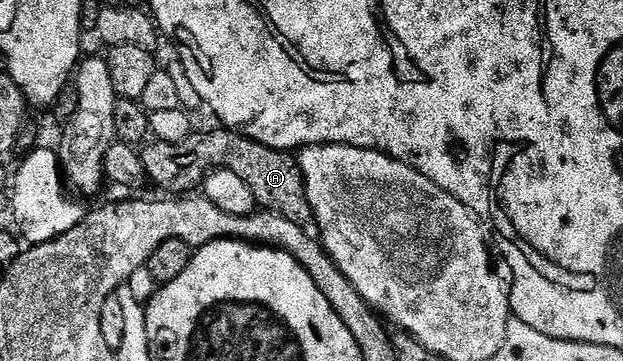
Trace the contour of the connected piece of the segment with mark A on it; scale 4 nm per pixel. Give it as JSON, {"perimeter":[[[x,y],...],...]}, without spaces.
{"perimeter":[[[215,128],[209,133],[193,132],[191,137],[182,139],[182,143],[153,140],[152,145],[141,148],[139,155],[147,180],[169,189],[172,192],[169,194],[188,195],[195,190],[192,189],[195,185],[196,188],[203,186],[204,178],[212,170],[232,171],[253,192],[257,206],[290,219],[290,223],[298,223],[298,227],[311,230],[314,218],[299,160],[291,152],[271,149],[254,139],[243,137],[241,133],[233,133],[231,129]]]}

